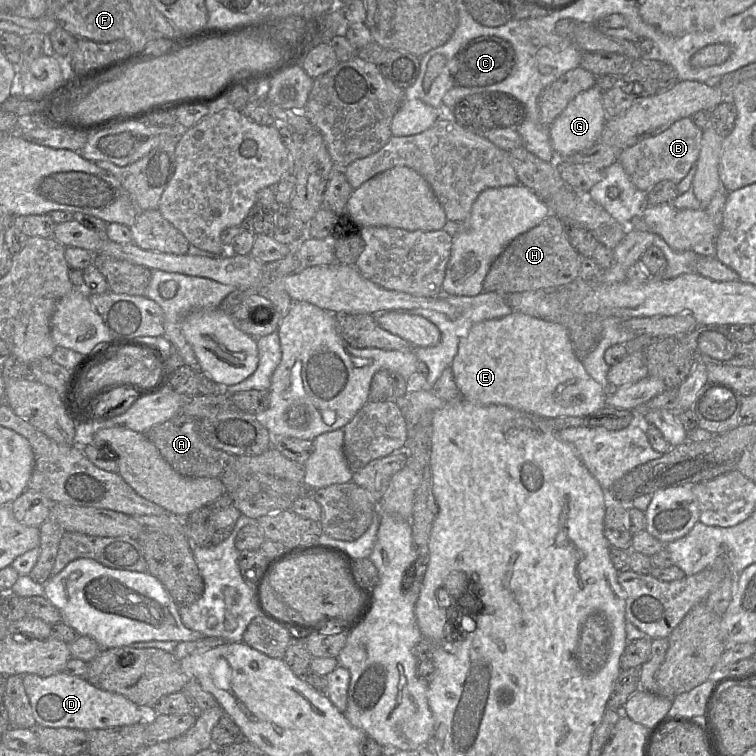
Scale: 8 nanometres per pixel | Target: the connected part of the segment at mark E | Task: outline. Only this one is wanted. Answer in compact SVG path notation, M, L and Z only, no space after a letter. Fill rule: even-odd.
M518 311L474 324L460 340L451 368L461 398L479 405L504 405L539 419L588 417L606 406L607 391L586 372L575 354L568 329L560 322Z

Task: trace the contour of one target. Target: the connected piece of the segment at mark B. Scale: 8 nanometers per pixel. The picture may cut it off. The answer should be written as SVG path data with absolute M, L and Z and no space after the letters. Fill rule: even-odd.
M691 117L682 118L660 134L645 138L629 148L622 150L617 161L620 162L631 182L648 195L648 192L660 181L669 180L679 184L689 173L692 166L697 164L702 145L703 131L703 129L698 128L693 123Z

